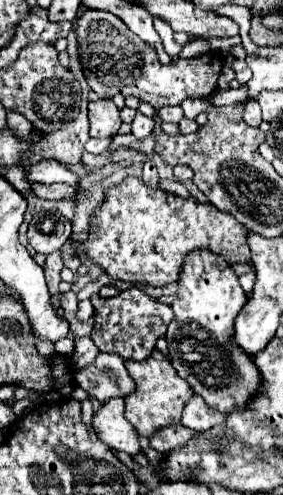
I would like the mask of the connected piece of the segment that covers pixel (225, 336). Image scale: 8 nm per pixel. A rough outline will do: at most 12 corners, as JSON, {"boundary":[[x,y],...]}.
{"boundary":[[215,254],[185,258],[165,336],[207,406],[247,408],[263,376],[233,338],[247,302]]}

